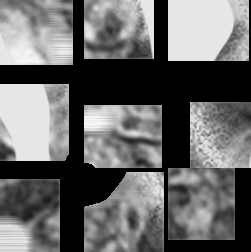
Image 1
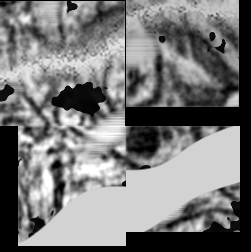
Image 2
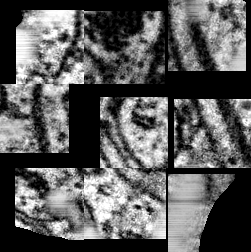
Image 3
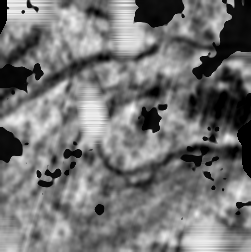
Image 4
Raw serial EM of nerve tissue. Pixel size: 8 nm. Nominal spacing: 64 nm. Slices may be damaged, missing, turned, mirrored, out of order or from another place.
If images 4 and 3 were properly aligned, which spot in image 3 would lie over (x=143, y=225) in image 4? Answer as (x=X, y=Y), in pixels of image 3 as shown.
(x=231, y=138)

